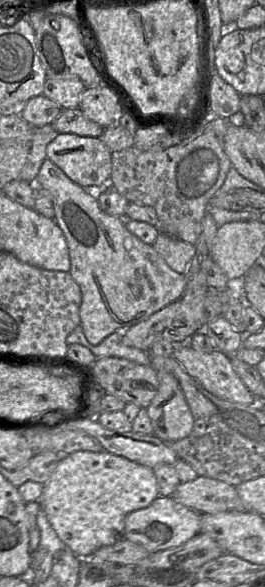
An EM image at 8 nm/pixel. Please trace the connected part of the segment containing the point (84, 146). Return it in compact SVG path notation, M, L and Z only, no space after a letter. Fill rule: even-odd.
M72 133L56 134L47 145L46 156L74 183L95 194L98 188L105 187L110 181L112 173L112 152L100 137L79 136Z

